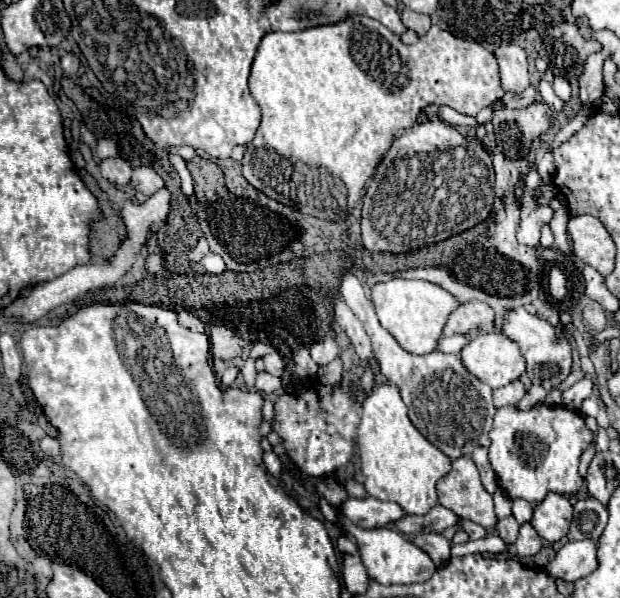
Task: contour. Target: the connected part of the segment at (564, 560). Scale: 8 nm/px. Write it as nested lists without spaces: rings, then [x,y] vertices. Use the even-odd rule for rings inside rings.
[[[590,539],[568,541],[544,567],[552,579],[578,581],[596,569],[596,543]]]

